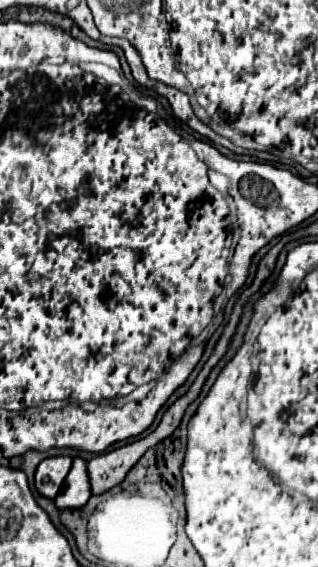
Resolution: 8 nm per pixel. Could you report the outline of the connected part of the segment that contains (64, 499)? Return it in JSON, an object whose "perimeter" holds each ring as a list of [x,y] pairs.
{"perimeter":[[[76,457],[72,463],[72,469],[62,485],[62,491],[54,499],[54,505],[64,511],[64,509],[82,509],[90,499],[90,481],[86,473],[86,461]]]}

